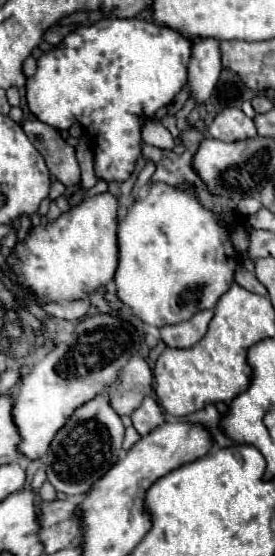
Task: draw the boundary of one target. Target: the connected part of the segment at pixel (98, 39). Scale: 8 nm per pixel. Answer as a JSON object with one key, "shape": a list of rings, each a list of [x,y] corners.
{"shape":[[[103,18],[95,24],[81,24],[77,26],[71,34],[67,34],[57,48],[53,50],[47,50],[39,60],[37,60],[37,72],[27,78],[27,84],[25,84],[26,100],[29,104],[29,110],[35,114],[35,118],[39,118],[41,122],[57,128],[57,130],[67,130],[71,124],[81,124],[87,134],[91,136],[93,140],[93,154],[95,154],[95,174],[97,178],[105,180],[105,182],[125,182],[133,170],[135,170],[135,164],[141,156],[141,128],[147,120],[151,120],[155,116],[155,112],[159,108],[165,108],[173,102],[173,98],[181,92],[181,88],[185,86],[187,82],[187,64],[189,64],[189,56],[191,56],[191,42],[179,34],[177,30],[169,28],[169,26],[161,26],[157,22],[149,22],[149,20],[141,20],[141,18]]]}

